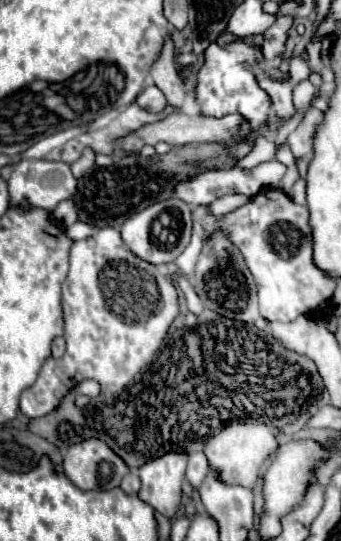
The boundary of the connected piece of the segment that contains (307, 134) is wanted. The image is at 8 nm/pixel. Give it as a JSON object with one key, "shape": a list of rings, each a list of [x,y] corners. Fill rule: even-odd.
{"shape":[[[310,108],[304,116],[304,120],[300,122],[300,126],[288,136],[288,144],[290,150],[294,154],[294,158],[308,158],[312,154],[312,136],[316,132],[316,124],[320,124],[320,120],[324,118],[324,114],[318,108]]]}

